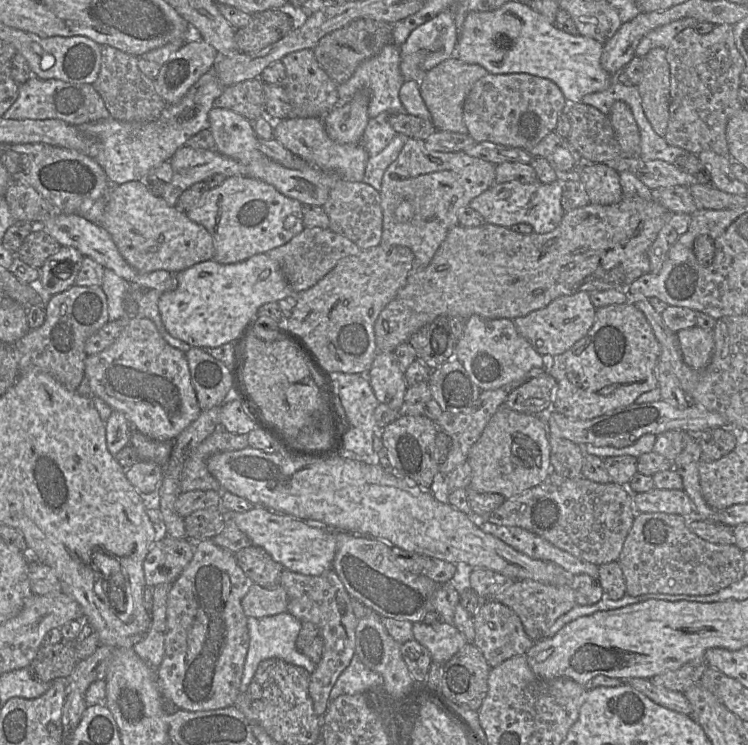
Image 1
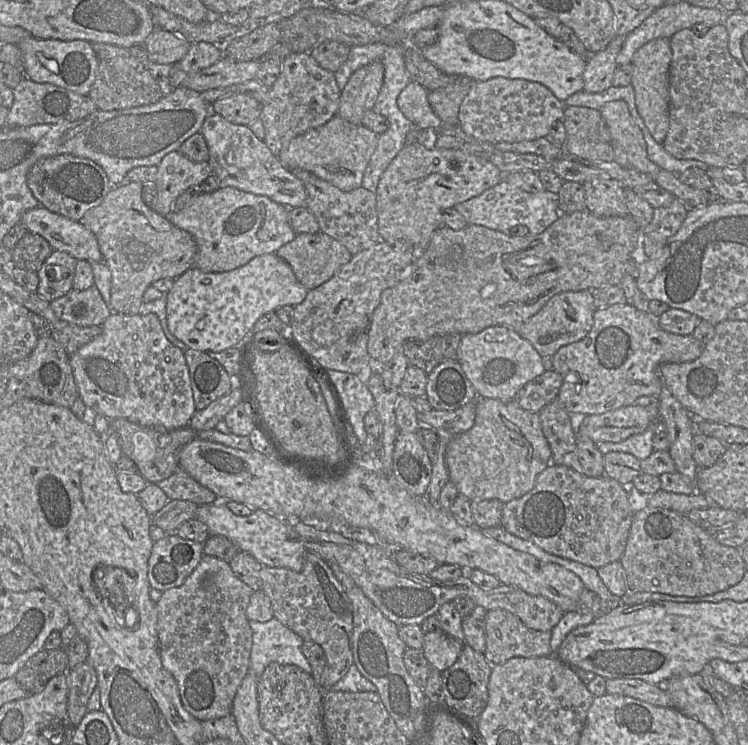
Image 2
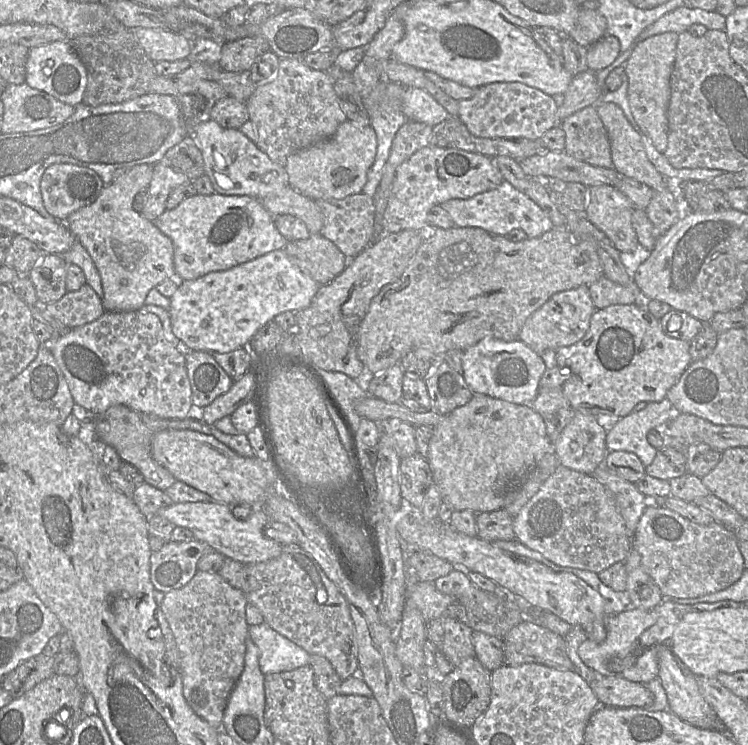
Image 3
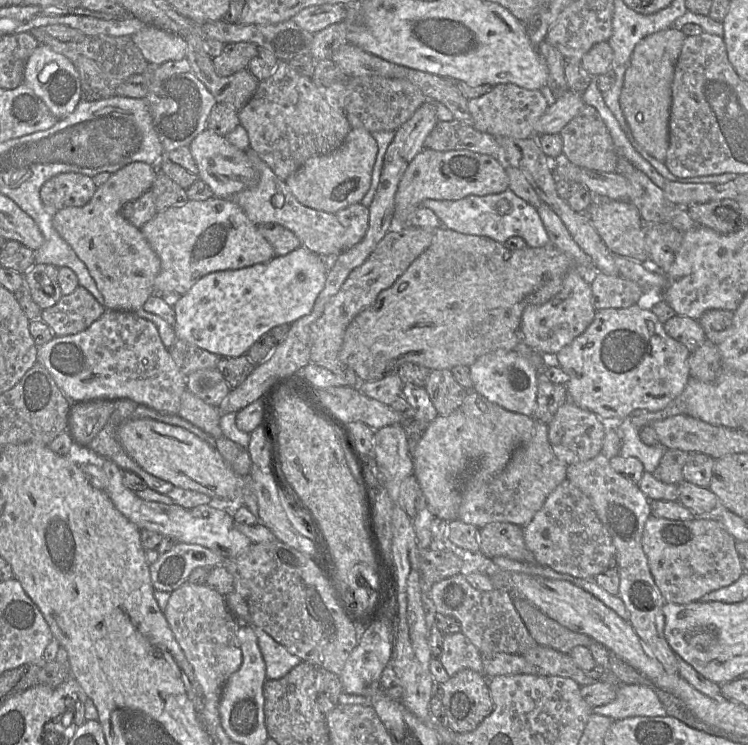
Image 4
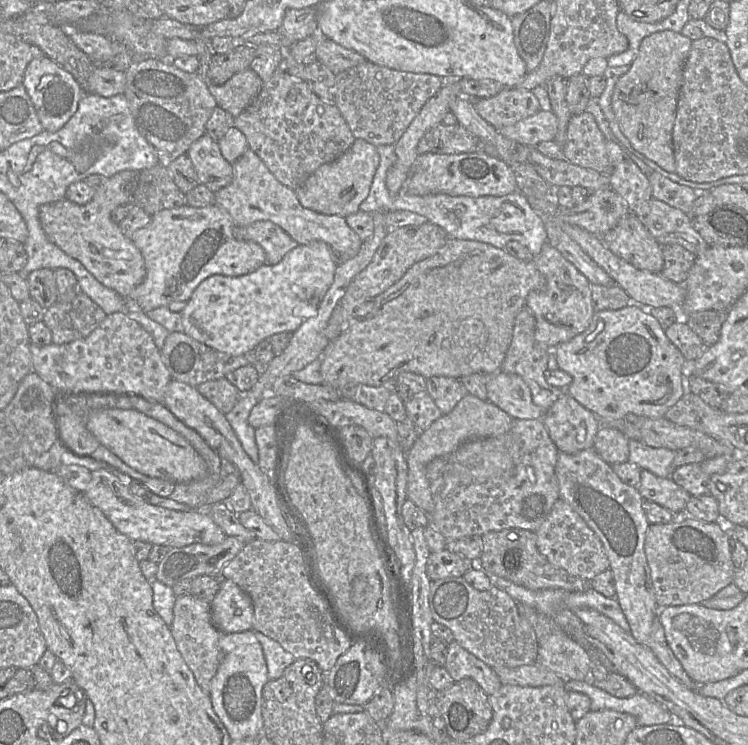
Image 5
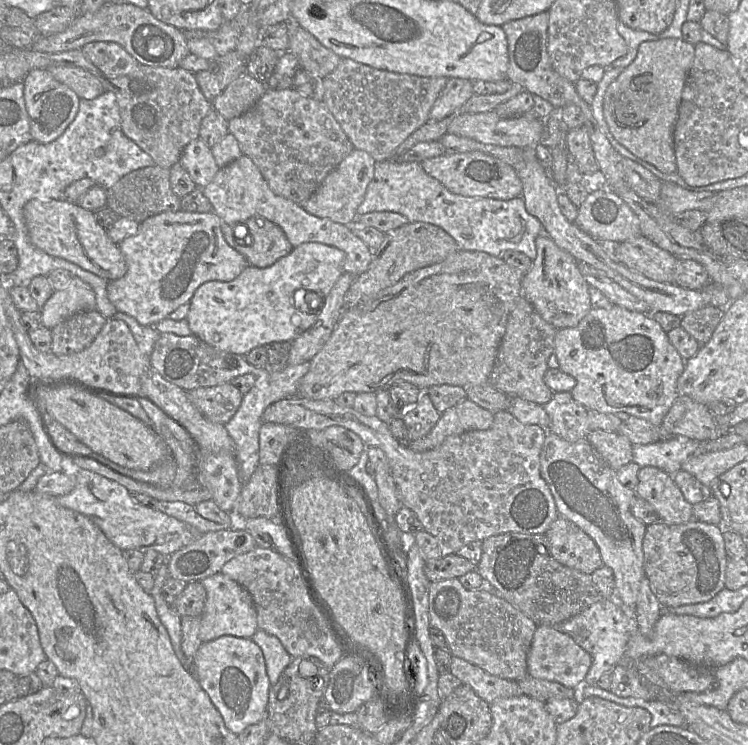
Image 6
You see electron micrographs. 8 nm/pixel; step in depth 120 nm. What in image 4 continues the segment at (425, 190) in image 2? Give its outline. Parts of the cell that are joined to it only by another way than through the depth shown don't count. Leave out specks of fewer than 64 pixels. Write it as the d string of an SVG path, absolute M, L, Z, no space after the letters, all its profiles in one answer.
M424 148L409 163L395 194L394 227L405 226L409 215L423 200L460 200L469 195L484 196L498 194L509 189L509 178L505 167L494 157L470 150L437 151Z

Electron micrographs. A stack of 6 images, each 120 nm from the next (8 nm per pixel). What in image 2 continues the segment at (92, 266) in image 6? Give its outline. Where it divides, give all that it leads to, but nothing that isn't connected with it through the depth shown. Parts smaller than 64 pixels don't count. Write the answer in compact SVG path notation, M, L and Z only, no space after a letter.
M127 182L114 186L107 193L102 202L88 210L79 220L96 237L103 256L112 275L110 309L111 313L137 315L143 303L145 290L152 282L161 278L176 279L193 267L197 246L194 238L186 231L173 225L165 216L156 213L142 200L141 182Z

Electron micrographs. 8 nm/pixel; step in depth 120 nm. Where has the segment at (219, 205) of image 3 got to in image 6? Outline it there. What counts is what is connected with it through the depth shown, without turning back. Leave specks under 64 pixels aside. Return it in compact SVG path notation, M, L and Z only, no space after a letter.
M162 212L143 221L138 232L119 243L127 271L120 279L109 281L108 299L118 312L135 318L141 325L153 326L167 318L179 306L190 302L197 288L205 282L234 280L249 265L246 258L225 241L222 221L217 214Z

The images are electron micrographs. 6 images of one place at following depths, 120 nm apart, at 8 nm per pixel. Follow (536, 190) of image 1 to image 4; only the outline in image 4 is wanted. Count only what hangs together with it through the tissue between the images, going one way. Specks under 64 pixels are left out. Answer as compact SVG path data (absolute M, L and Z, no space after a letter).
M507 189L498 194L484 196L469 195L460 200L426 199L422 207L431 209L441 220L442 227L469 235L486 236L504 244L514 236L523 238L529 247L544 247L550 239L537 208Z

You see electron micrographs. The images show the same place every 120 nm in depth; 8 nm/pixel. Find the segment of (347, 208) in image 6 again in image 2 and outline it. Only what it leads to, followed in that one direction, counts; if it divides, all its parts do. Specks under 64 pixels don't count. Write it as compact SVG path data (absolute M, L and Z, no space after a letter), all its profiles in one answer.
M336 114L325 124L290 139L278 159L290 171L306 170L338 189L349 192L361 187L364 171L376 149L378 137L377 133L362 124L353 124Z

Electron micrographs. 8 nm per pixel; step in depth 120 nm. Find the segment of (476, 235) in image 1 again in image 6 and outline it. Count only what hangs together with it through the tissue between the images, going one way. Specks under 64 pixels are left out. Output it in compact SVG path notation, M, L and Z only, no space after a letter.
M461 249L442 262L425 266L406 274L396 284L381 290L373 297L358 303L353 308L346 308L342 312L330 338L310 360L310 368L298 384L298 395L312 400L336 399L344 392L354 392L356 394L361 392L375 393L377 390L388 389L393 383L404 381L414 384L421 391L426 391L431 386L443 384L461 386L465 389L470 386L487 384L499 345L506 330L509 314L517 300L523 296L522 280L524 274L507 264L501 257L480 251L465 251Z

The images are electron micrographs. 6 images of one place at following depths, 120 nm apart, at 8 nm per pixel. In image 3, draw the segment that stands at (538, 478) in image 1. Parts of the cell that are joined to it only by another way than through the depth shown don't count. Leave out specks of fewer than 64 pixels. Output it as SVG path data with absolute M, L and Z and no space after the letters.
M474 393L471 400L465 405L456 408L444 417L433 427L433 435L429 442L427 461L432 471L433 483L437 485L442 496L442 501L449 503L454 510L470 510L473 513L490 512L502 509L507 504L507 493L512 492L535 467L537 462L546 453L553 451L553 443L550 441L543 418L531 405L515 404L505 400L494 398L481 393Z

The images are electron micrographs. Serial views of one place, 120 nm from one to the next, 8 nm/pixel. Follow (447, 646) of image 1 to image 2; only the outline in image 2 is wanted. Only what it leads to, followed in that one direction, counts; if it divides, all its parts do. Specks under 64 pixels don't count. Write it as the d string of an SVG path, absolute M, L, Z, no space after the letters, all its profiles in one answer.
M435 630L424 634L423 653L430 666L442 672L454 664L464 645L442 630Z

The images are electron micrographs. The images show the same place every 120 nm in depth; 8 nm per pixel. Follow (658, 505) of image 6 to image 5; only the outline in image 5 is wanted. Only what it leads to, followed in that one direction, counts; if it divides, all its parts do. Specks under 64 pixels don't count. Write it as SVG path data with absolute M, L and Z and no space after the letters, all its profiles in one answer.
M642 469L637 487L644 500L653 501L670 510L676 516L685 515L686 505L691 495L670 477L662 478Z

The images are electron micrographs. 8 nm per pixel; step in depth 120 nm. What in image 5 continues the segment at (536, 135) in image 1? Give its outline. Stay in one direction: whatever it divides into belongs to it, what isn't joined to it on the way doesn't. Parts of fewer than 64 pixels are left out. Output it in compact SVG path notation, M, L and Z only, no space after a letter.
M503 88L493 97L473 100L473 105L480 117L497 130L540 111L539 101L533 92L518 88Z

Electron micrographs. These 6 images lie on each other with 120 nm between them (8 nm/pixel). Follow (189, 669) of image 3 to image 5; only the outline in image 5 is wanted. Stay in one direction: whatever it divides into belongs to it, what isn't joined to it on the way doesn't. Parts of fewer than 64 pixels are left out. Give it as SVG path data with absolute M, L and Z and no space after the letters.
M188 594L176 598L173 611L174 618L170 629L176 646L200 688L210 695L211 681L223 660L223 652L219 647L219 639L223 633L212 623L211 604Z

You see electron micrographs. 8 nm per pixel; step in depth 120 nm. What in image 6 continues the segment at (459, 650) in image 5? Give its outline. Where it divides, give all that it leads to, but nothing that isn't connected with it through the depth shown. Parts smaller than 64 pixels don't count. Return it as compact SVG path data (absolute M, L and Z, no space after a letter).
M457 656L451 658L450 673L456 676L462 684L469 685L488 704L498 698L523 695L518 681L491 675L477 665Z

